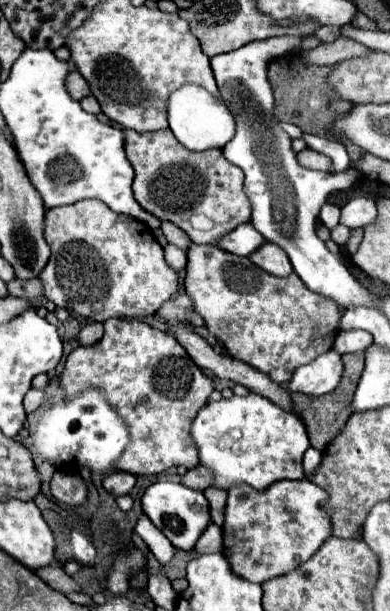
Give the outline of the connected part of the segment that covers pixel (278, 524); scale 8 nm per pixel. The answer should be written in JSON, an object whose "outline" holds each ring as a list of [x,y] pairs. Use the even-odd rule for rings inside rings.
{"outline":[[[279,480],[279,484],[271,484],[267,492],[255,492],[253,488],[239,486],[227,490],[227,506],[225,506],[225,524],[223,524],[223,556],[227,556],[227,562],[231,564],[231,570],[255,584],[263,584],[275,576],[287,574],[307,562],[321,544],[331,536],[331,524],[329,524],[329,512],[323,508],[325,490],[321,490],[311,480]]]}

